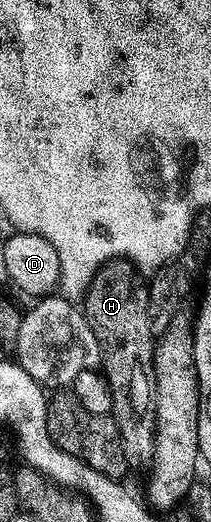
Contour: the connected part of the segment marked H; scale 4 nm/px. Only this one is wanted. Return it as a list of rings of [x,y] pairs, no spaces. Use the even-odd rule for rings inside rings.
[[[112,261],[106,263],[95,275],[91,288],[87,291],[81,303],[81,310],[86,315],[89,325],[99,342],[101,356],[101,370],[107,377],[107,384],[113,397],[110,416],[115,420],[121,449],[125,449],[125,457],[132,468],[148,462],[155,448],[155,345],[156,340],[151,333],[149,317],[149,301],[147,300],[148,284],[141,280],[137,268],[126,261]]]

